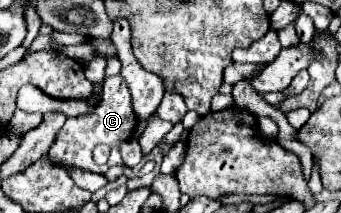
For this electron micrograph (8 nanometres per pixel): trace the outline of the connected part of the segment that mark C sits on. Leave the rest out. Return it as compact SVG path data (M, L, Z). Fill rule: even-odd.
M120 74L110 76L110 78L106 78L106 88L104 88L104 96L102 96L100 104L92 112L68 120L68 124L58 132L58 140L50 148L50 156L62 164L70 164L70 166L98 172L98 174L104 174L112 166L124 166L124 174L130 176L132 170L124 164L124 160L120 156L120 146L122 146L122 142L126 142L134 136L136 126L138 126L138 118L136 118L136 112L132 110L132 98L130 98L128 84L124 84ZM98 144L110 146L110 158L104 166L96 164L94 156L92 156L92 152Z

